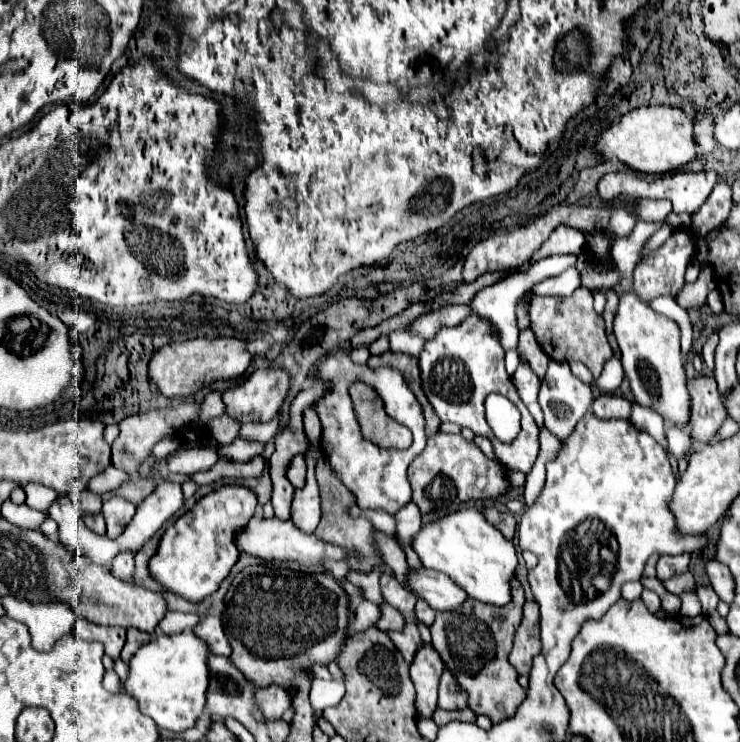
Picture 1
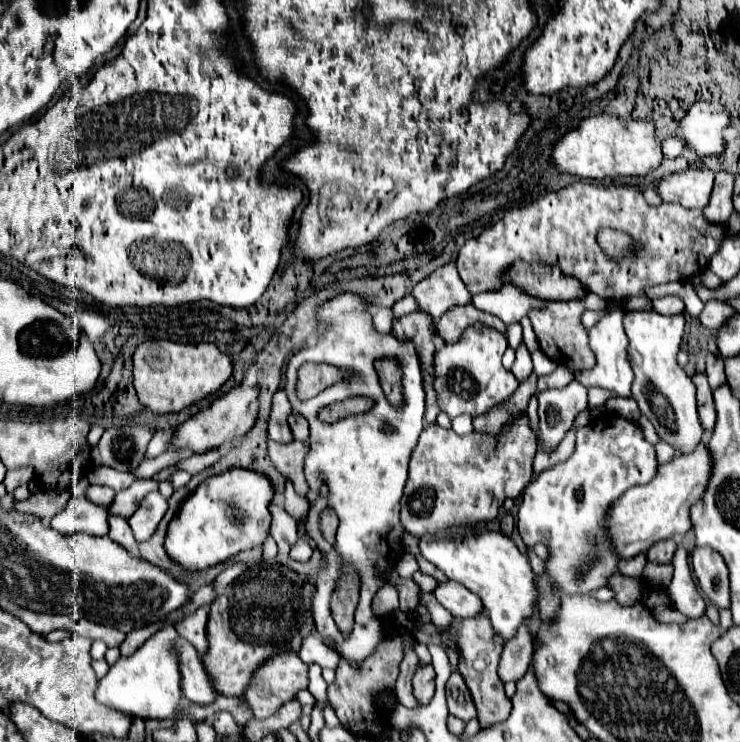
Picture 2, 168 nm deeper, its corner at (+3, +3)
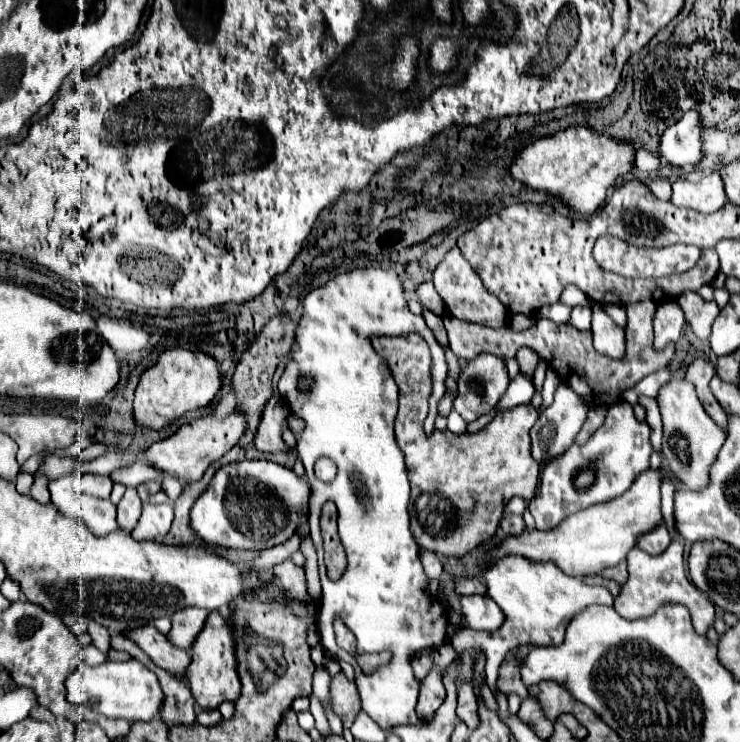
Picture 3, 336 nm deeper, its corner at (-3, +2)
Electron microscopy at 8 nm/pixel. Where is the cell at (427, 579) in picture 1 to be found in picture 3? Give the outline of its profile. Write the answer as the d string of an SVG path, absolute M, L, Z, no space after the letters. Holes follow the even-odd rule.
M461 595L461 615L475 631L495 631L503 623L503 611L487 595Z

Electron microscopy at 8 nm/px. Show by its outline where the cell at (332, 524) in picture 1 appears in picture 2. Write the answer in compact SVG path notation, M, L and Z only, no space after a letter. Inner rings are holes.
M267 438L267 454L269 454L271 462L275 464L275 468L291 480L291 484L295 486L295 492L299 496L309 492L309 486L303 476L303 458L307 454L305 442L293 440L289 444L279 444L279 442L273 442Z

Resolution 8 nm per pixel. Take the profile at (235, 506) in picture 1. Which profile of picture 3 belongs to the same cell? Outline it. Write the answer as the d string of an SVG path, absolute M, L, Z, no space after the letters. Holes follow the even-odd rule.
M271 461L229 463L215 473L215 479L211 479L209 487L195 501L189 529L209 545L263 551L283 543L295 533L295 527L307 519L307 503L309 483L291 469ZM225 503L231 503L231 519L225 511Z

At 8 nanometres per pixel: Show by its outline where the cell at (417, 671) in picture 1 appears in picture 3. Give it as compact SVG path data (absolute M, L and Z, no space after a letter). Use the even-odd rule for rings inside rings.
M433 667L429 671L429 675L421 681L417 713L423 715L423 717L431 717L439 709L443 699L445 699L445 687L443 687L443 681L441 681L441 671Z

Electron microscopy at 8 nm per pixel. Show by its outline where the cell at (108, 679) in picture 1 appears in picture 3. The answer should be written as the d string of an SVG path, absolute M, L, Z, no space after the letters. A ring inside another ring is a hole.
M93 645L83 647L83 655L85 655L85 663L91 665L91 667L97 667L97 665L101 665L105 661L105 655L97 647L93 647Z

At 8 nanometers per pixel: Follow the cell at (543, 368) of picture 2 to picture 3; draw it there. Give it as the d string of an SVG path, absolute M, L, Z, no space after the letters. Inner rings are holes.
M521 347L517 351L517 359L521 365L521 373L525 373L527 377L533 377L533 371L537 369L537 365L543 361L535 351L531 351L529 347Z

